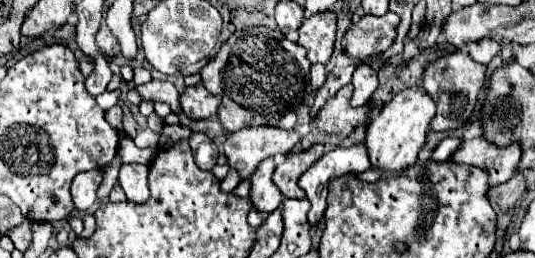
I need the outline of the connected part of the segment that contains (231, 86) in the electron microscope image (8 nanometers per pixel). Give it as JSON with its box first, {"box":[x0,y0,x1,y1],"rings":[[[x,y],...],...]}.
{"box":[200,27,312,133],"rings":[[[248,27],[230,35],[200,77],[210,93],[222,97],[218,119],[228,133],[234,133],[252,125],[276,127],[284,113],[296,109],[312,93],[310,65],[306,49],[288,41],[280,29]]]}

